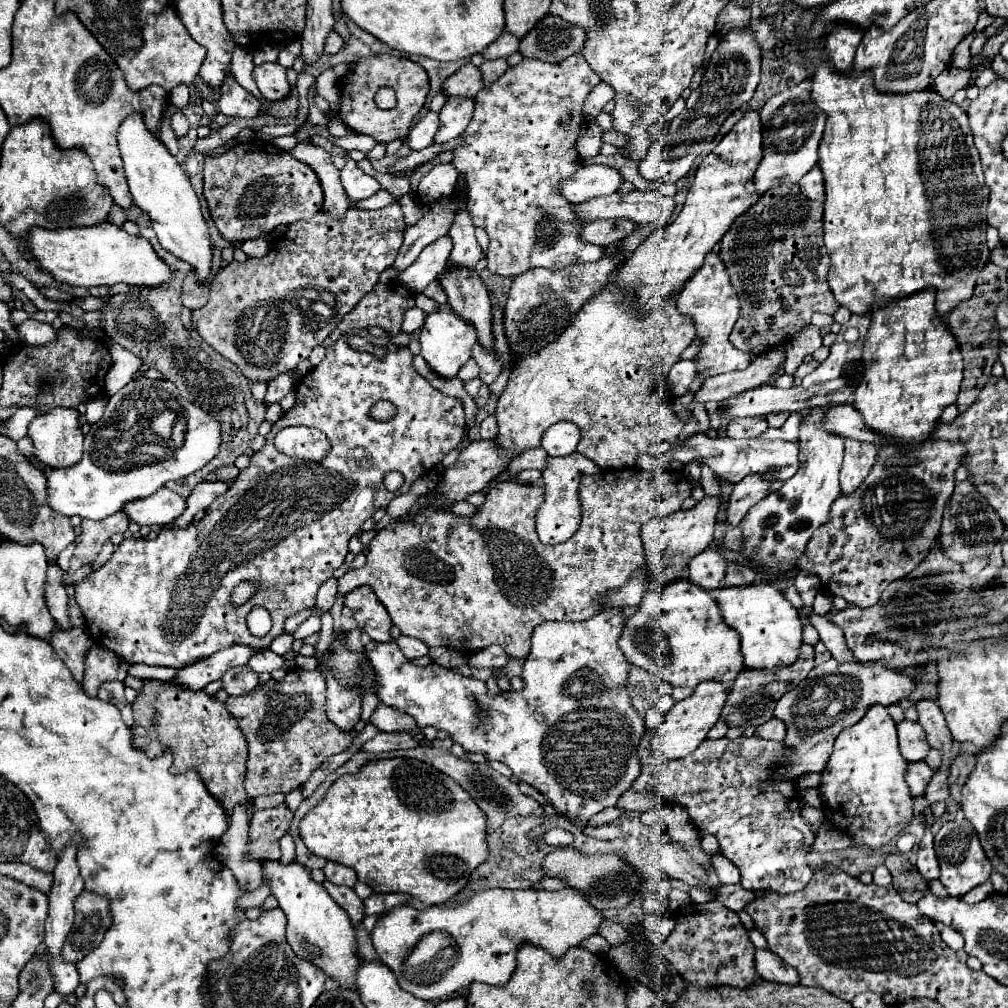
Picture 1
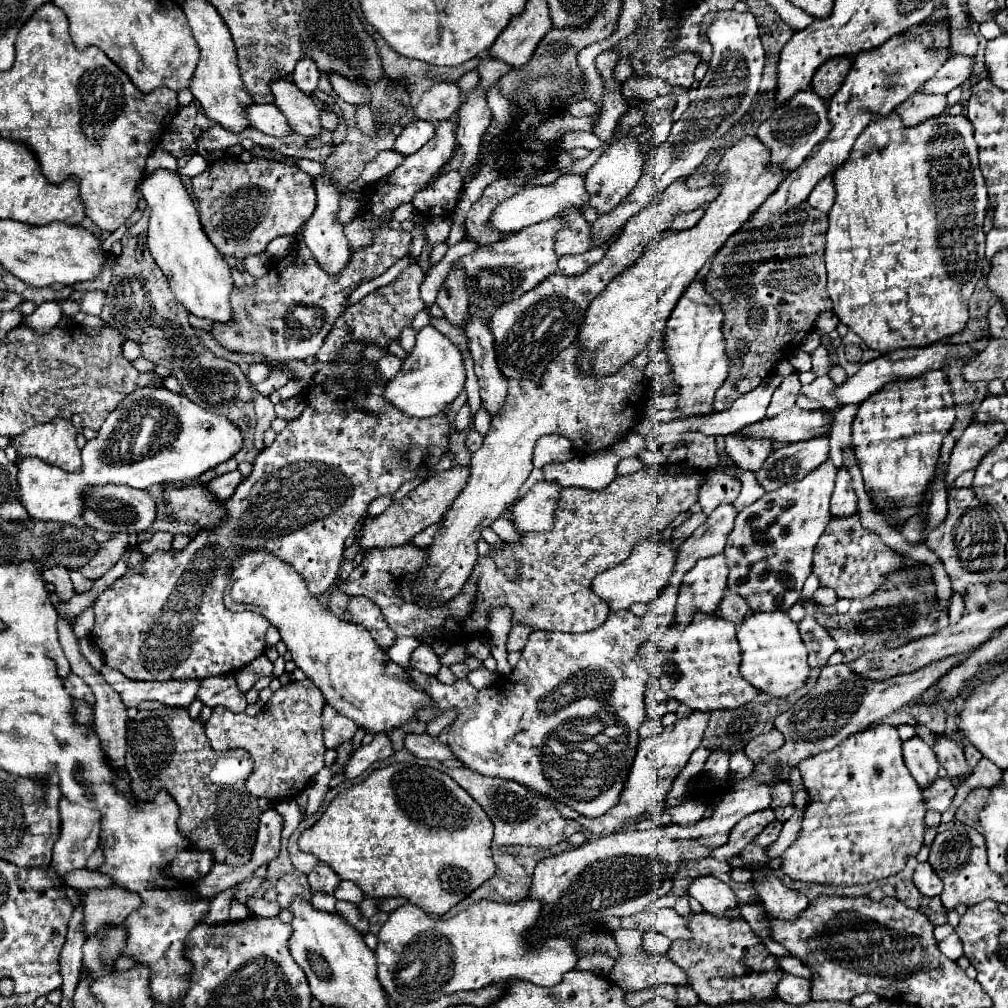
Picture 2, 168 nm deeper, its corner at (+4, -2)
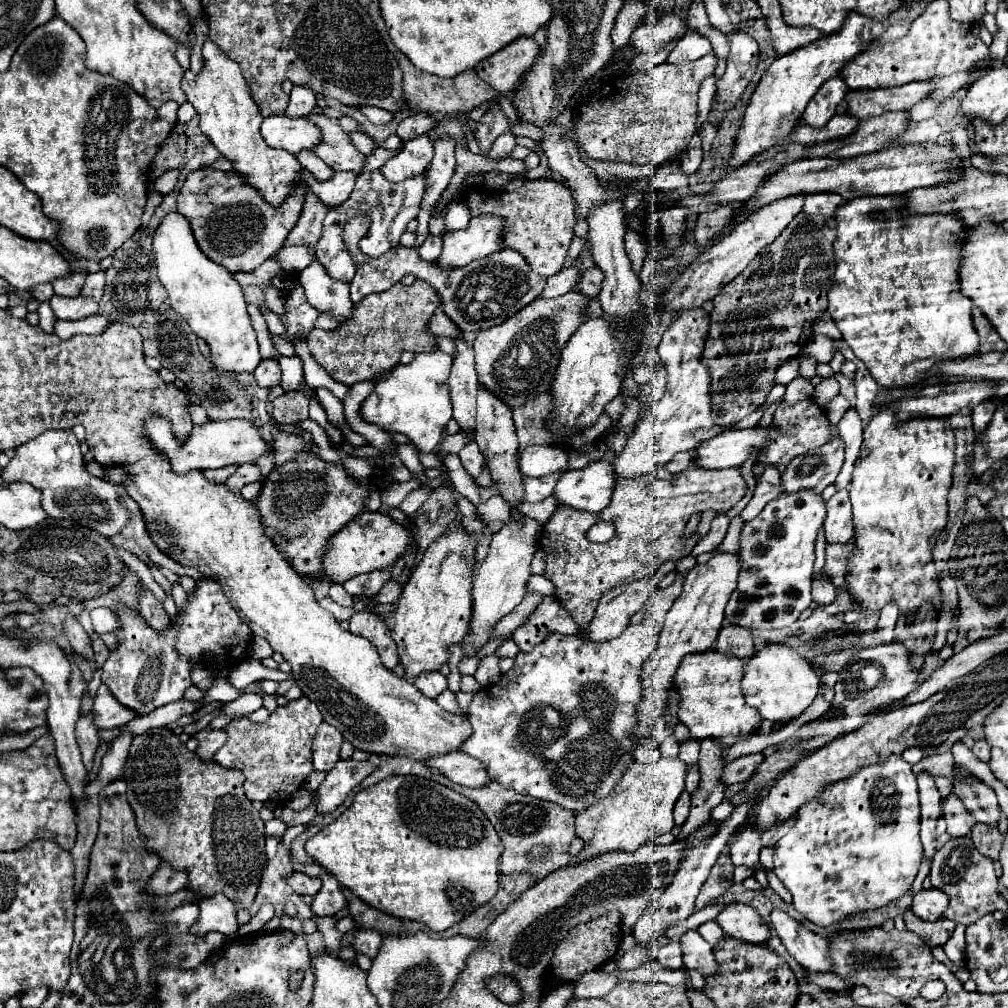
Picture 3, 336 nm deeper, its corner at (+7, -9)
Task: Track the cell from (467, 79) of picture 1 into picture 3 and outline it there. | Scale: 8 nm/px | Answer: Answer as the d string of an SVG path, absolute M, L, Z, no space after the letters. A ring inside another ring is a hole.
M420 112L420 114L410 114L408 118L404 118L400 124L398 124L398 130L396 134L400 136L402 142L408 142L420 134L426 134L430 128L434 126L434 118L428 116L426 112Z

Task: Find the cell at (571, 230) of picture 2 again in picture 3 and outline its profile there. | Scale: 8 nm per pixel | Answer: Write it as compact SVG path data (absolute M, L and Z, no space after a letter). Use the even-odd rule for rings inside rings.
M542 178L536 182L524 182L514 192L488 192L486 188L470 188L464 198L472 216L498 216L504 220L502 232L502 248L516 250L524 254L528 266L542 278L548 278L560 272L562 262L568 254L568 246L572 242L572 210L574 200L570 190L562 184Z

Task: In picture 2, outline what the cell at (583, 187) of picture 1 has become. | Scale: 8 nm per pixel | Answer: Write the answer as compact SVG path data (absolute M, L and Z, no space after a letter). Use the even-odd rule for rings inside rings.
M561 175L559 179L555 179L551 185L537 185L537 187L527 187L521 189L519 193L515 193L511 199L503 201L493 217L491 223L495 229L503 231L503 233L511 233L511 231L521 231L533 223L551 219L559 213L563 213L567 207L577 207L581 209L585 203L589 203L587 197L587 187L585 187L585 177L581 175Z

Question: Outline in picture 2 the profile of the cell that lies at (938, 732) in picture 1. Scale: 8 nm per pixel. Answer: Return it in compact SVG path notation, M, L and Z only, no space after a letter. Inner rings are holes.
M935 735L935 741L933 741L931 749L935 751L941 767L947 769L947 775L949 777L957 777L957 775L963 775L963 773L971 773L969 767L967 767L967 763L965 763L961 745L957 745L955 741L951 741L949 737Z

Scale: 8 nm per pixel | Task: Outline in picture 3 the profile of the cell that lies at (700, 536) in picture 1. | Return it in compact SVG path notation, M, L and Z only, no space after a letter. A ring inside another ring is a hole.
M648 578L606 592L598 602L588 632L582 634L584 642L608 642L620 636L622 630L628 626L632 614L638 612L644 602L652 598L654 592L656 588L650 584Z

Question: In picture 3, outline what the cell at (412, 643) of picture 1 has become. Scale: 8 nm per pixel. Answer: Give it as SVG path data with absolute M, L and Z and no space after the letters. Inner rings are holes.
M426 672L426 674L420 674L416 680L414 680L414 686L428 698L436 700L438 694L442 694L446 688L448 688L448 682L446 682L446 676L442 676L440 672Z

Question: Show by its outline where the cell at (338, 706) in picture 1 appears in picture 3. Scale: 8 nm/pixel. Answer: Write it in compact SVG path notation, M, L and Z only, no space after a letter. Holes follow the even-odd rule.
M322 722L312 742L312 766L316 772L332 770L332 766L340 760L338 758L340 744L342 744L342 734L330 724Z

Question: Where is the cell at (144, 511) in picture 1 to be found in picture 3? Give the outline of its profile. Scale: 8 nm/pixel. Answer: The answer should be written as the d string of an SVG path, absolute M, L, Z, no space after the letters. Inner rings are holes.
M46 430L32 442L16 448L16 456L2 470L6 482L28 482L42 492L42 508L50 518L80 522L110 538L120 534L128 524L128 510L116 496L116 486L88 474L80 444L72 430Z

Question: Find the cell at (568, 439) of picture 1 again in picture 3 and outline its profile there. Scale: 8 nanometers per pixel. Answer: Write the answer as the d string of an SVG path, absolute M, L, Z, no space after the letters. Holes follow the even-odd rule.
M532 444L520 452L520 472L524 476L546 476L568 470L568 452L558 446Z

